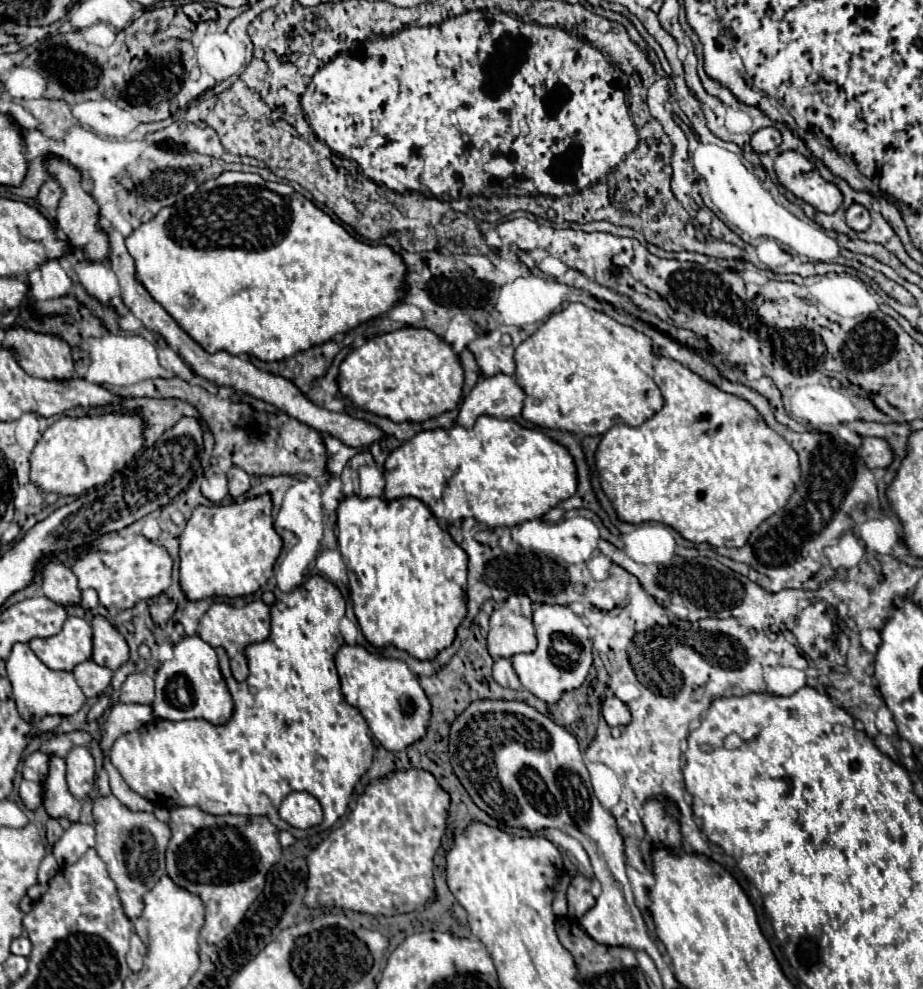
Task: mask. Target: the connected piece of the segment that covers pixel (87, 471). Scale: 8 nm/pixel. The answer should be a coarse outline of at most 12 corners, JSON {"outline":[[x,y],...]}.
{"outline":[[138,413],[62,417],[32,451],[44,493],[104,485],[144,445]]}

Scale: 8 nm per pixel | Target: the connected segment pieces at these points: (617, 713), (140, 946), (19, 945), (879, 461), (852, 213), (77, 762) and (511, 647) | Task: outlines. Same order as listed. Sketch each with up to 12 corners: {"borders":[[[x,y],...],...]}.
{"borders":[[[606,697],[602,715],[610,727],[628,725],[630,709],[618,697]],[[134,933],[126,955],[132,971],[142,969],[146,945]],[[28,937],[12,941],[12,953],[28,957],[32,951]],[[864,437],[858,455],[870,469],[894,459],[886,439]],[[850,205],[846,225],[854,231],[870,227],[870,213],[862,205]],[[88,747],[66,757],[70,793],[82,801],[94,787],[94,757]],[[510,595],[490,617],[488,651],[534,649],[532,601]]]}

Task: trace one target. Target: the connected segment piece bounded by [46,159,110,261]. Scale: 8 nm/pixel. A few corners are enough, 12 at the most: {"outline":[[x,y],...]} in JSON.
{"outline":[[60,159],[46,167],[64,189],[58,229],[88,261],[110,257],[96,227],[98,205],[80,171]]}

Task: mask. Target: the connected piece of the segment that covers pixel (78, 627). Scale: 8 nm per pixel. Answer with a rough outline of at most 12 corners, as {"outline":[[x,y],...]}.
{"outline":[[70,615],[60,633],[28,645],[50,669],[92,655],[92,627]]}

